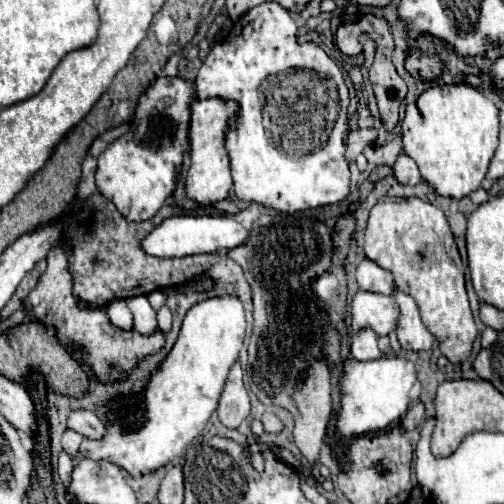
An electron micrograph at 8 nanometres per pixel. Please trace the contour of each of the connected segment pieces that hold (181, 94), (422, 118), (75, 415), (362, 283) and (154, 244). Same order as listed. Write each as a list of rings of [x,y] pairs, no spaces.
[[[183,78],[153,80],[151,88],[139,100],[131,122],[133,128],[99,156],[99,168],[95,172],[97,188],[127,220],[149,220],[175,190],[175,168],[181,166],[183,152],[189,150],[187,130],[191,96],[193,86]]]
[[[433,86],[415,104],[407,106],[403,120],[403,152],[415,160],[421,178],[445,198],[465,198],[475,192],[489,168],[499,142],[499,110],[475,88]]]
[[[77,410],[77,412],[71,412],[69,414],[69,428],[73,428],[75,432],[83,434],[85,438],[91,438],[91,440],[99,440],[103,436],[103,430],[105,430],[105,424],[97,418],[95,412],[89,412],[89,410]]]
[[[367,258],[357,268],[357,282],[359,282],[359,288],[365,292],[389,294],[395,290],[391,274]]]
[[[171,216],[141,240],[141,248],[149,256],[181,258],[193,254],[209,254],[215,250],[231,250],[245,244],[247,236],[247,230],[233,216]]]

